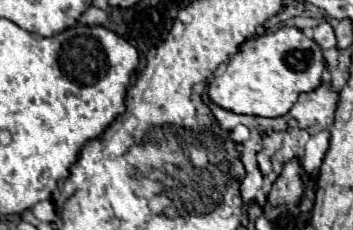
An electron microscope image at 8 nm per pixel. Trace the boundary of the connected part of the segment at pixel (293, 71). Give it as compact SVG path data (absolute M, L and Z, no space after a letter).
M284 26L272 34L246 40L234 58L216 74L208 86L208 96L214 104L236 112L264 118L288 114L302 92L312 92L320 86L326 60L312 38L294 26Z

